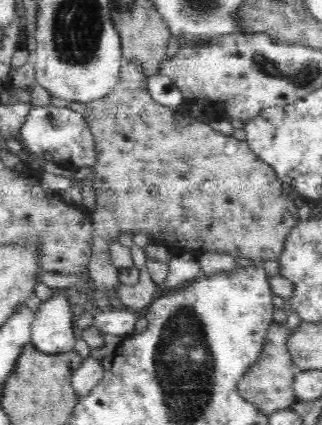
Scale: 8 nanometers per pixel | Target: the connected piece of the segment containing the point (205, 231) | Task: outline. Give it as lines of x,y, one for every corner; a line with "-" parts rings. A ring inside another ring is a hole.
131,61
126,64
122,64
120,67
120,78
117,85
108,93
107,96
102,97
100,100
95,100
87,103
84,107
83,114
87,123
89,124
90,130
92,131
95,140
95,151
97,154
96,162
92,165
89,176
93,179
93,189
95,190
97,198
97,209
91,213
91,221
93,225
93,240
92,240
92,257
91,261
86,268
86,272
79,274
65,275
57,272
41,272
39,275
39,282
46,284
49,287
57,289
66,289
73,286
79,286
87,284
89,279
93,280
96,285
96,289
113,296
117,287
120,284
117,275
119,270
112,263
112,257
110,256
109,243
119,238
121,233
127,233
130,231
136,234
139,239
148,240
163,244
166,249
173,254
178,256
181,254
190,253
195,257
199,257
206,252
219,252
227,253
235,258
247,258
253,261
265,262
266,260
276,261
283,254
285,250
285,241
288,239
289,233
293,230
295,225
300,223
300,217
298,215
299,208
288,198
288,195
283,191
283,185
277,174
275,173
274,167
266,164
263,160
260,160
255,155
255,152
251,150
249,144
243,140
238,140
232,135
227,136
221,132
213,130
206,120
203,118
195,119
192,117
189,111
183,107
167,107
157,103
149,93
147,89
147,78
144,74
141,64
138,61

